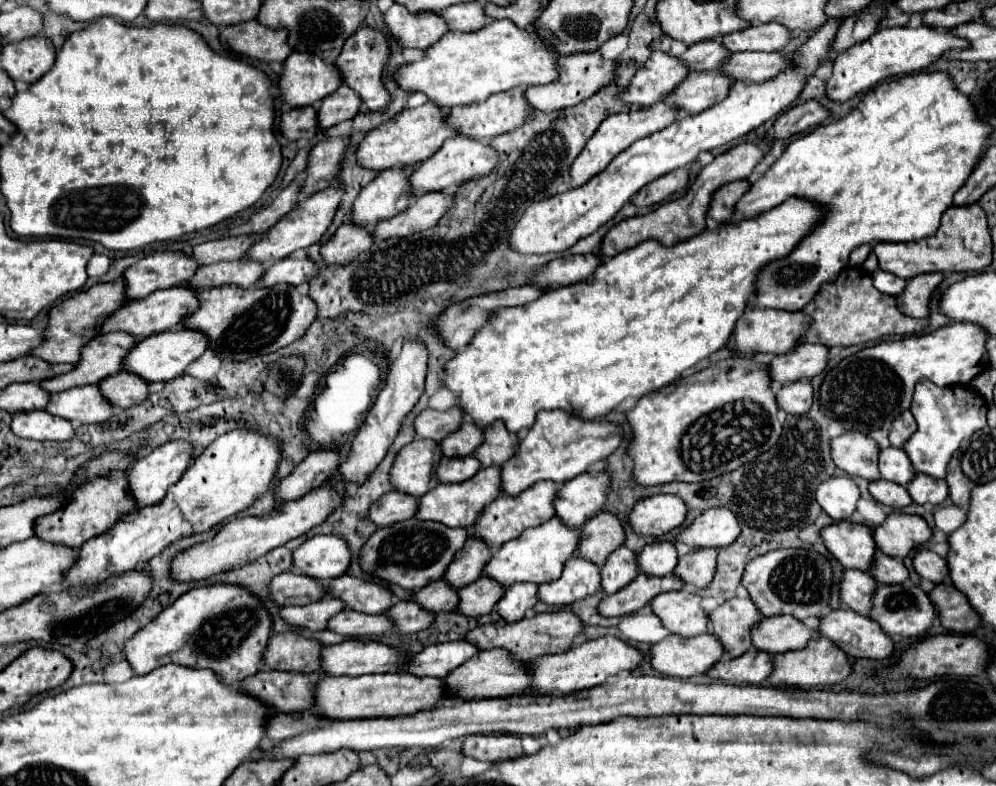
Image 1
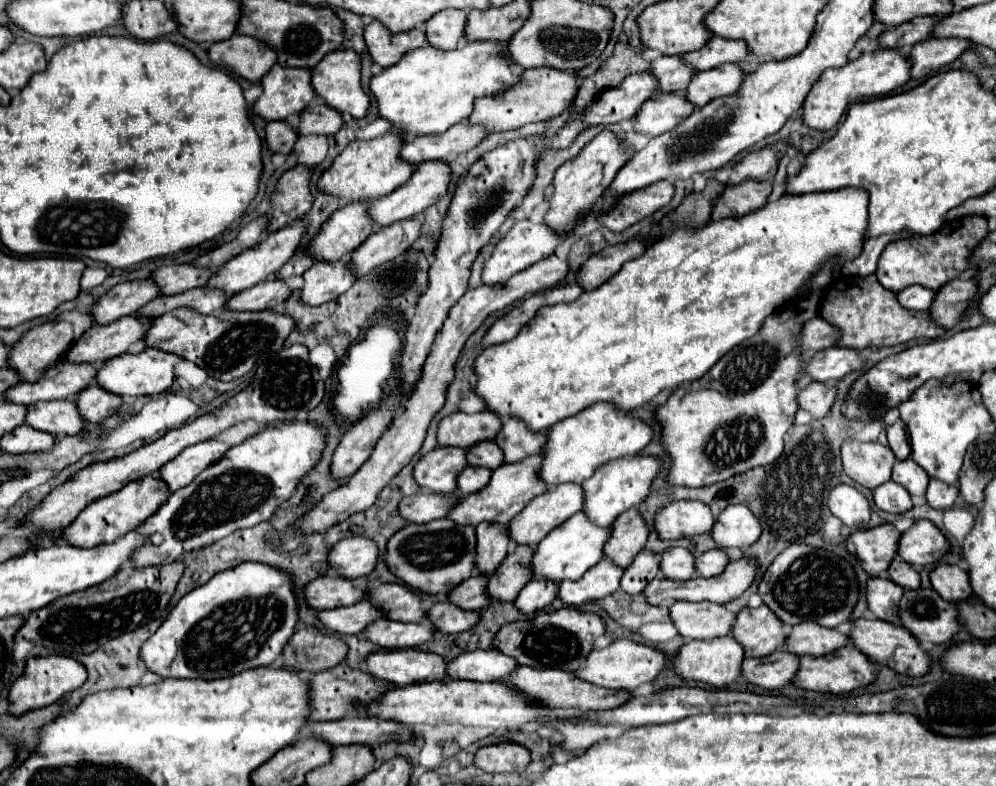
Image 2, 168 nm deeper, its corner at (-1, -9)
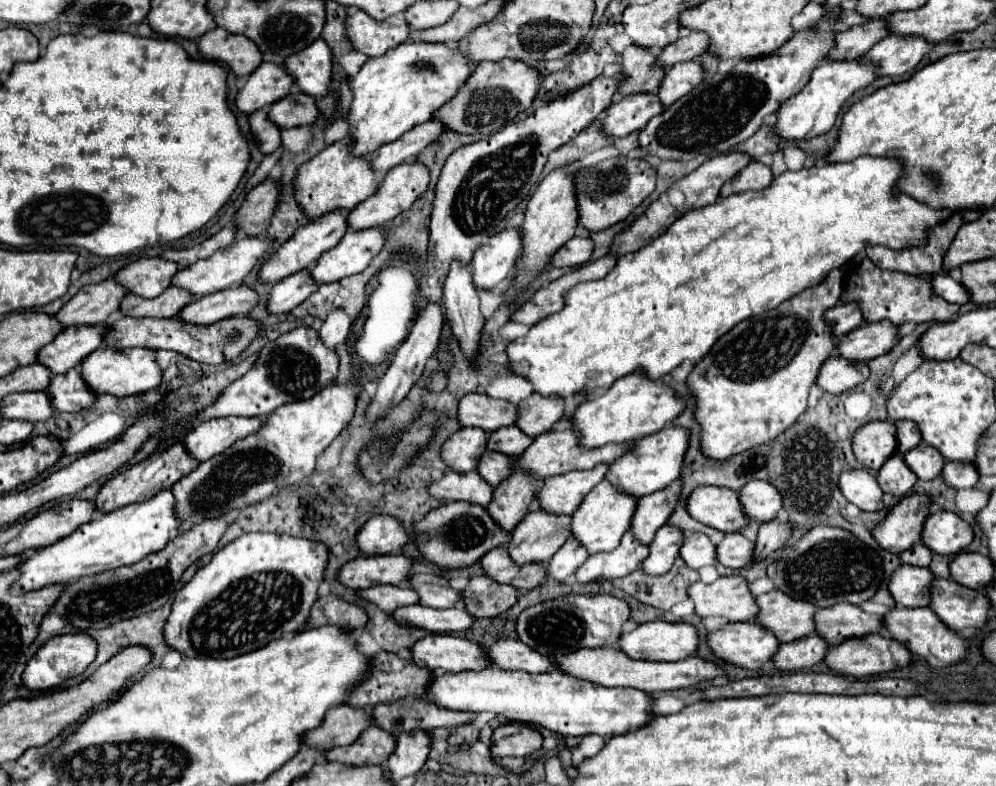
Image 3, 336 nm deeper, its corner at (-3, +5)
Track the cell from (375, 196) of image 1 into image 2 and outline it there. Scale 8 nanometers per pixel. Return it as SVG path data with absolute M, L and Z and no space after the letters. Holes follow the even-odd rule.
M346 204L332 214L308 250L314 258L342 260L348 258L374 230L376 222L368 216L368 204Z

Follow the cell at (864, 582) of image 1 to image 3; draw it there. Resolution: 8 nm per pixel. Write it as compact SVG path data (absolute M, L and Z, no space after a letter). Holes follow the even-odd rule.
M904 564L890 576L888 588L898 604L924 608L930 604L930 582L934 582L934 572L930 568Z

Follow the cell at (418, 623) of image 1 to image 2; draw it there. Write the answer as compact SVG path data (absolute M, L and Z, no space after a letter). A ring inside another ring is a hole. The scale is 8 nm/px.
M436 602L426 612L428 612L426 618L436 628L438 634L464 632L464 630L472 628L478 622L478 614L476 612L460 610L454 604L450 604L450 602Z

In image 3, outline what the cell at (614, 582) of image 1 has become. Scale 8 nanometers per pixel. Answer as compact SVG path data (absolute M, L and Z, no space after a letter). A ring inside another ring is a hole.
M664 524L650 544L648 558L642 562L644 572L650 576L666 574L674 564L674 560L678 558L682 542L684 542L684 532L678 526Z

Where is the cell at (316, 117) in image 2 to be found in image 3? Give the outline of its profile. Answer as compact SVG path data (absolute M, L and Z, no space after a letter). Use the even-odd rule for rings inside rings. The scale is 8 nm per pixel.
M298 90L290 92L290 96L274 102L268 110L268 120L278 128L294 128L294 126L310 126L318 116L314 98L308 94L300 94Z

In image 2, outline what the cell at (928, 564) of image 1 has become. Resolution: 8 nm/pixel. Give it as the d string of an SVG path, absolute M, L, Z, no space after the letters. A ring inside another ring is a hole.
M938 564L930 572L930 582L932 588L948 602L960 602L972 594L968 574L954 564Z

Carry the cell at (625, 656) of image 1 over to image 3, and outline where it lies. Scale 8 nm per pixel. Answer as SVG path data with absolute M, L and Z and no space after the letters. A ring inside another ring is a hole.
M646 622L640 624L636 630L622 634L620 646L622 650L636 660L656 660L656 662L674 662L674 660L684 660L688 656L694 656L698 652L698 630L688 624L688 622Z

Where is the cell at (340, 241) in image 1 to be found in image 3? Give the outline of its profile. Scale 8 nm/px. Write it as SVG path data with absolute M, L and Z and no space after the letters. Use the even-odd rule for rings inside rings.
M308 270L296 272L290 278L272 286L270 298L266 302L268 314L286 314L304 302L312 292L318 290L318 284L312 280Z

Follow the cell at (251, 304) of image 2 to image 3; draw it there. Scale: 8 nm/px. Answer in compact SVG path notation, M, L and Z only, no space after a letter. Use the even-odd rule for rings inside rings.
M234 286L202 298L194 298L188 306L178 312L178 320L186 324L214 324L222 318L246 316L256 306L258 294L246 286Z

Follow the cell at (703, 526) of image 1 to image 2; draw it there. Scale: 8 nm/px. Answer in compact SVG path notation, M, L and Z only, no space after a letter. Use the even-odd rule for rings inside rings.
M736 504L720 512L710 536L718 548L746 548L758 540L760 532L760 522L754 514L744 504Z

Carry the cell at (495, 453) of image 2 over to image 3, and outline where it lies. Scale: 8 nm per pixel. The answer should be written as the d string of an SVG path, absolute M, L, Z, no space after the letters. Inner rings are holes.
M506 426L500 428L496 432L490 434L490 442L488 442L488 450L494 452L502 452L506 456L520 456L532 442L534 438L522 434L522 430L518 430L518 426Z

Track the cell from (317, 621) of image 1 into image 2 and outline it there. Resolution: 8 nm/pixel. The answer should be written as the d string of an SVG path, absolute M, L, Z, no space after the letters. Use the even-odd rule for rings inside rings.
M360 600L358 604L334 608L334 610L320 610L316 612L318 620L324 624L326 630L338 634L360 634L370 622L382 618L382 612L374 608L368 600Z

